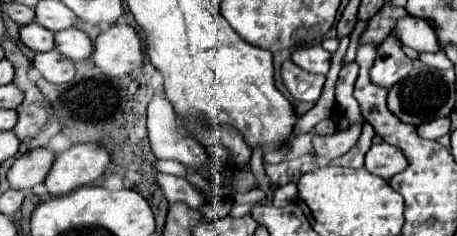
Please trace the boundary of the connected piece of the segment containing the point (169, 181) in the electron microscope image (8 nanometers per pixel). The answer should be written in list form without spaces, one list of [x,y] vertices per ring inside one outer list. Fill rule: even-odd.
[[[158,174],[156,180],[158,180],[158,184],[160,184],[160,188],[170,204],[184,202],[194,210],[198,210],[206,204],[206,196],[184,178],[176,178],[170,174]]]

